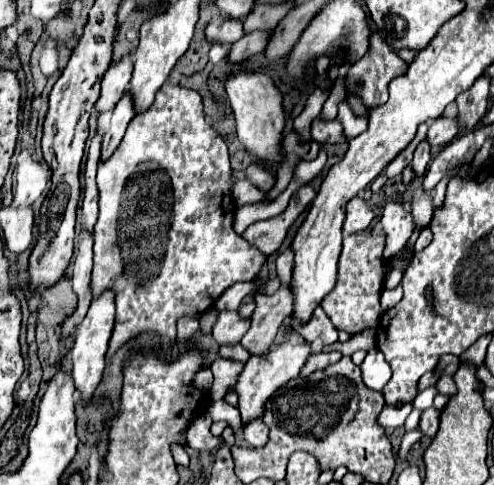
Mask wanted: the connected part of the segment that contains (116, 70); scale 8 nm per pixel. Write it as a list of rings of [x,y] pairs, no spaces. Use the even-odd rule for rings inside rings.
[[[130,55],[122,57],[116,65],[112,65],[104,73],[102,93],[100,93],[100,99],[94,105],[98,115],[114,109],[114,105],[118,103],[118,97],[122,97],[122,93],[126,93],[130,77],[132,77],[132,59],[130,59]]]

